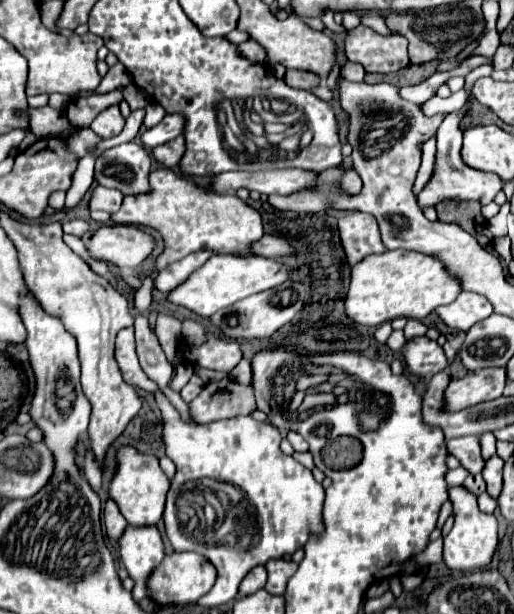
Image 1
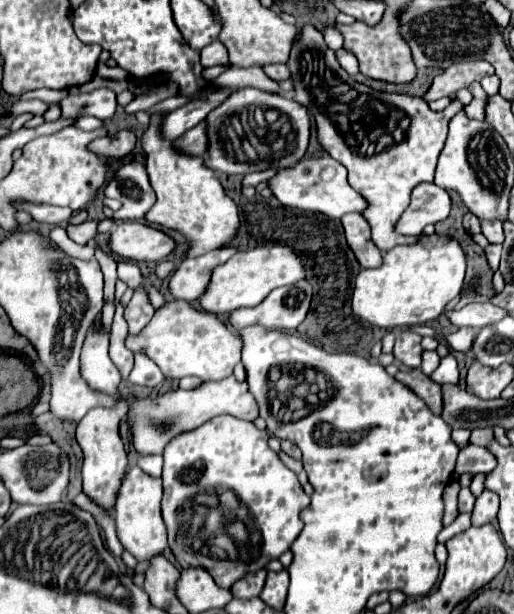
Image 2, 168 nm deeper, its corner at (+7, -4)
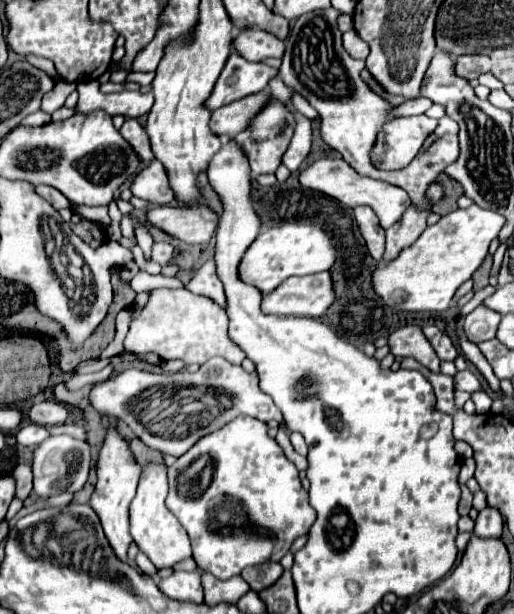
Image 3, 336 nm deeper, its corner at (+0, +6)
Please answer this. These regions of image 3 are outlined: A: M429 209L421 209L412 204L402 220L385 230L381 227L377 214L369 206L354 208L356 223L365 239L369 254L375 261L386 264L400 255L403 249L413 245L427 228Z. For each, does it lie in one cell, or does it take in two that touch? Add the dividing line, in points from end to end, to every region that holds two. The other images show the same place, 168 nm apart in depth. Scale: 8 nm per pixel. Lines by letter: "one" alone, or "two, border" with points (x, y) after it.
A: two, border (386, 230), (385, 246), (382, 262)

